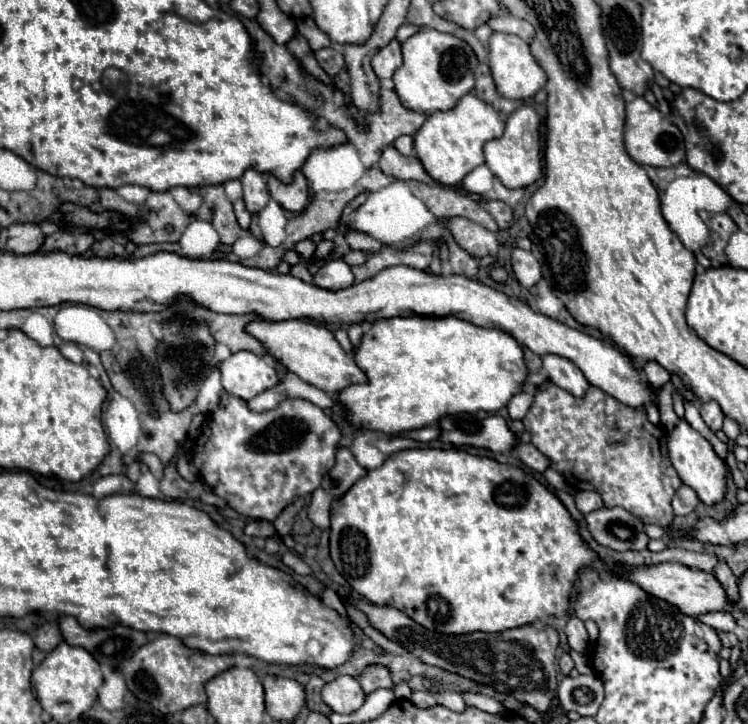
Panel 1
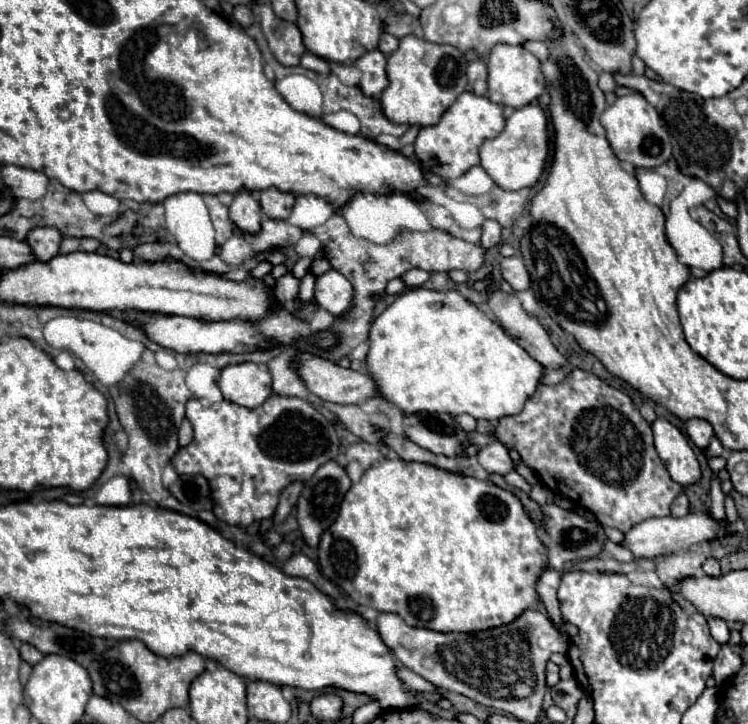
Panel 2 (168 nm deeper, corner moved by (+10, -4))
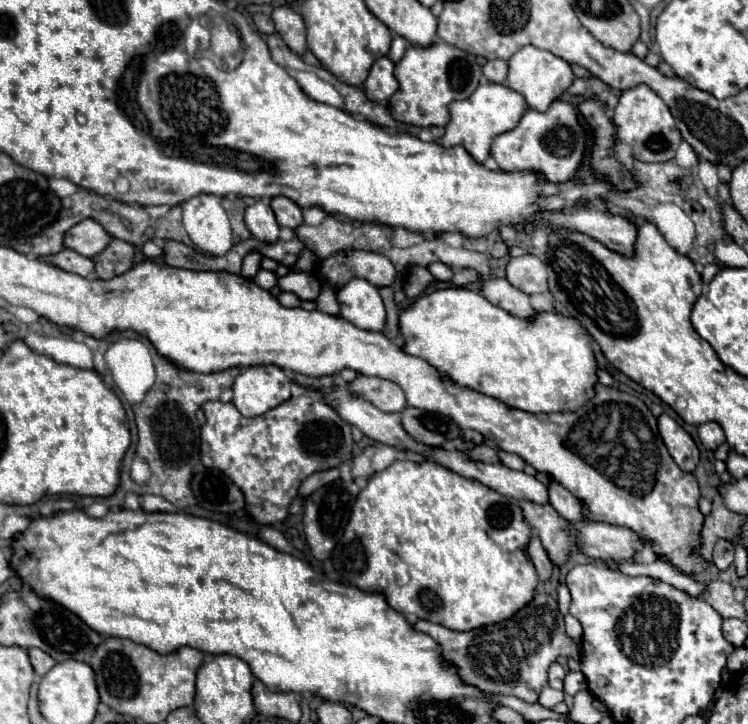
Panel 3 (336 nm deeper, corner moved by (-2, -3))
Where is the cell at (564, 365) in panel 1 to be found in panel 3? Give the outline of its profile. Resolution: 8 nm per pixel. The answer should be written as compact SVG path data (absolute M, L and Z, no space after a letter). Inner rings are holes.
M506 278L482 280L482 294L488 298L488 302L500 306L502 310L508 310L510 314L516 314L518 318L532 318L532 314L536 314L528 302L530 296L516 290Z

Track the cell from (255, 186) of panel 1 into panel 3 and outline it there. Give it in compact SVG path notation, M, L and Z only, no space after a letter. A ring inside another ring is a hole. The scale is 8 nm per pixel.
M258 200L254 206L246 208L244 214L244 222L248 226L248 230L260 240L260 242L276 242L278 240L278 232L280 226L272 214L272 208L268 204L264 204L262 200Z

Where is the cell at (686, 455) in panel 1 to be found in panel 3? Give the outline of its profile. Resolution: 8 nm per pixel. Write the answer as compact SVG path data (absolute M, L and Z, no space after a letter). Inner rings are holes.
M668 414L658 416L658 432L660 432L670 456L674 458L674 462L682 470L694 472L700 452L698 452L696 442L692 440L692 436L678 422L674 422Z

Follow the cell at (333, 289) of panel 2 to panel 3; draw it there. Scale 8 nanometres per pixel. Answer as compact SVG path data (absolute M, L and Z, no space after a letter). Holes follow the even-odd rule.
M352 278L338 294L340 316L362 330L382 332L386 326L386 310L380 292L362 278Z

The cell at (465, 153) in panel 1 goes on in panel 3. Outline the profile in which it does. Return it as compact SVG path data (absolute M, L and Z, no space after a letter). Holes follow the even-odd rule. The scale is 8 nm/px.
M480 84L474 94L466 100L452 102L448 106L450 110L450 122L446 126L446 134L440 140L442 146L464 146L472 158L478 162L484 162L490 156L490 144L498 134L504 134L512 128L516 128L516 122L520 122L522 114L526 112L526 100L520 92L504 86L504 84Z

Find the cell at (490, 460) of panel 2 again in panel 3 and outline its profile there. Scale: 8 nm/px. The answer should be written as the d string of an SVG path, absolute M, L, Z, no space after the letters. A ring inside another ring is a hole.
M480 444L480 446L474 446L472 450L466 452L466 456L470 460L476 460L476 462L500 462L498 460L498 454L496 454L496 448L494 446L488 446L488 444Z

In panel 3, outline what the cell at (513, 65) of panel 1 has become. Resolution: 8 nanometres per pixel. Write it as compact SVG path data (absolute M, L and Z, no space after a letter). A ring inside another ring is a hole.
M524 46L522 50L518 50L510 60L510 70L508 70L508 86L520 94L524 94L526 98L526 104L532 108L532 110L548 110L548 106L558 100L574 82L574 72L572 72L572 66L554 56L552 52L548 50L540 50L536 46Z

